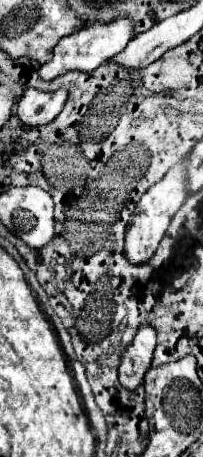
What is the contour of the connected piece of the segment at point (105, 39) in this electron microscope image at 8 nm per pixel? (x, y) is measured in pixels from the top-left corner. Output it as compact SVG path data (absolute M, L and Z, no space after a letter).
M121 17L121 19L117 19L117 21L109 23L109 25L83 27L77 33L63 37L55 45L53 59L39 69L39 77L43 81L53 81L55 77L65 75L67 71L83 71L83 73L89 73L89 71L97 69L101 63L109 61L115 53L123 51L127 47L127 43L131 41L131 35L135 35L135 33L133 33L133 25L131 25L131 19L129 17Z

